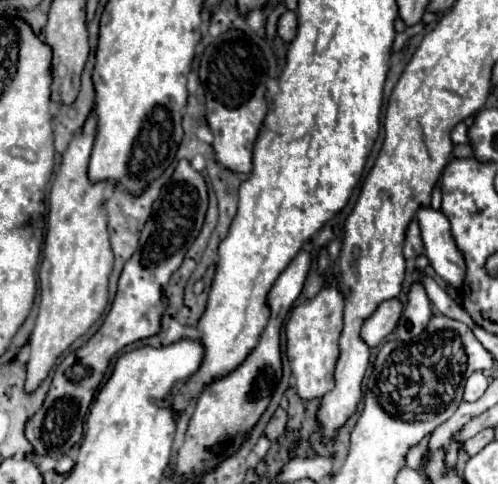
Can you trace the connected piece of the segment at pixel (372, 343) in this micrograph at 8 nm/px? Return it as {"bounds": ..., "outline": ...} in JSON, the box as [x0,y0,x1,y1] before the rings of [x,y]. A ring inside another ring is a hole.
{"bounds":[360,299,402,347],"outline":[[[388,299],[378,305],[378,309],[364,321],[360,337],[368,347],[376,347],[386,335],[390,335],[402,315],[402,305],[398,299]]]}

